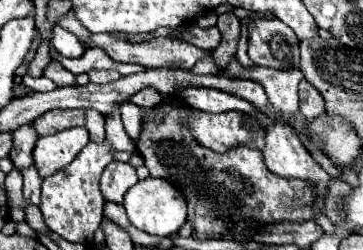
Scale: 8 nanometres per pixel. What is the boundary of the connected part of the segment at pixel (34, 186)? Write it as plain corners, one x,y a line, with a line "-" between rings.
30,166
28,170
22,172
24,176
24,200
28,204
34,204
34,206
40,206
40,184
42,184
42,178
38,176
38,170
34,166

